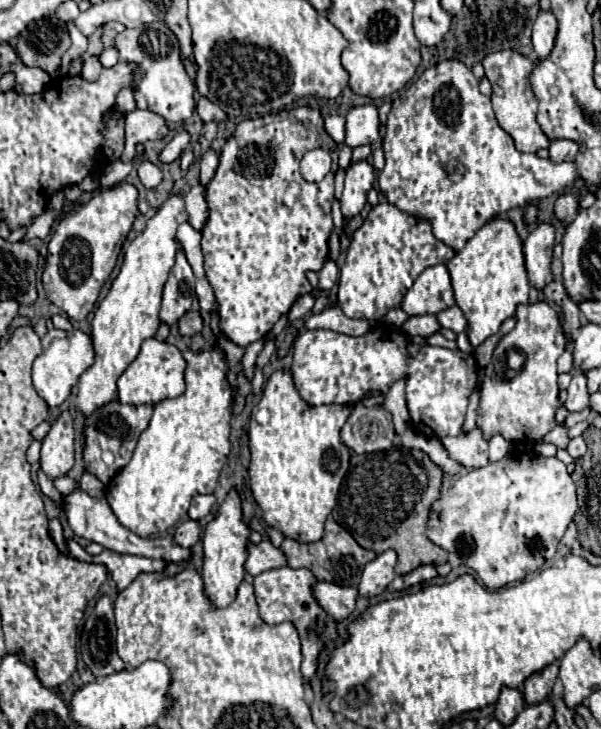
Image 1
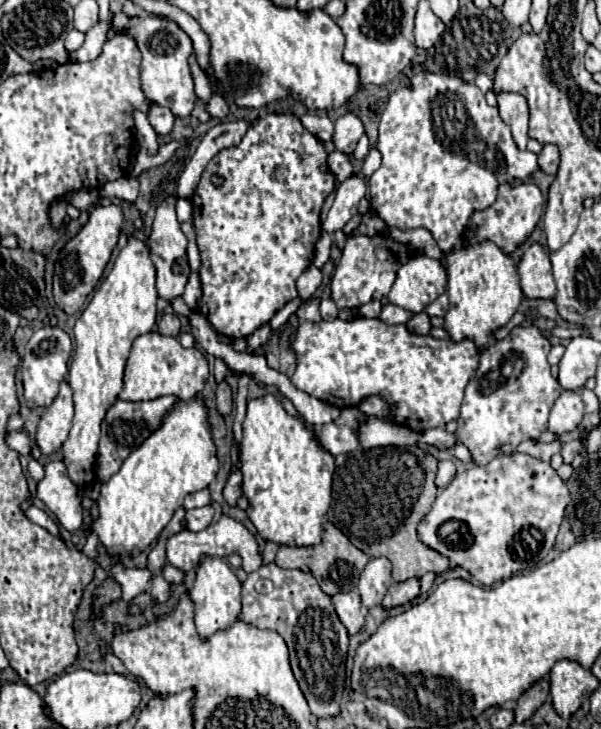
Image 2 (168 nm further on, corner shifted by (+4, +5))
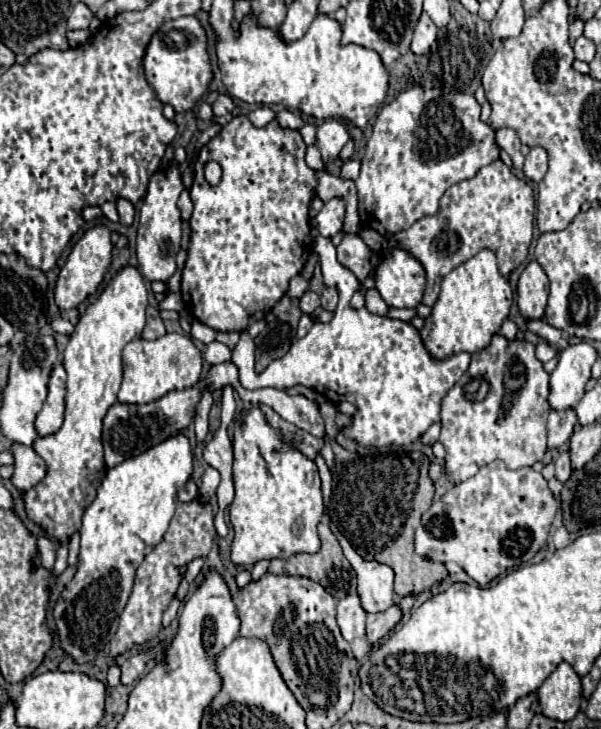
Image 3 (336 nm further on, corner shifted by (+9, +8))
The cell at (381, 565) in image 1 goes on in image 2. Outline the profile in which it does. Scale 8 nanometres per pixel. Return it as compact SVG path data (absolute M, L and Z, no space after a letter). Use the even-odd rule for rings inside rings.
M377 557L377 559L369 559L369 563L365 565L363 573L361 573L361 581L359 581L359 593L361 593L361 601L367 609L379 605L387 593L387 589L391 587L393 577L391 577L391 561L387 557Z

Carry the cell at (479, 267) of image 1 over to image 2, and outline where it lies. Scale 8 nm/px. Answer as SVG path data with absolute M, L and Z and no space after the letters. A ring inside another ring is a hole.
M491 241L467 249L461 247L447 255L447 295L451 303L443 317L443 329L451 341L471 339L479 351L491 347L491 339L495 343L493 333L507 325L523 301L513 259Z

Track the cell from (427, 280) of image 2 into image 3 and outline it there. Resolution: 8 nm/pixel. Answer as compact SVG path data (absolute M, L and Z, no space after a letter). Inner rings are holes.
M394 248L374 272L376 290L390 308L416 308L426 288L422 264L402 248Z

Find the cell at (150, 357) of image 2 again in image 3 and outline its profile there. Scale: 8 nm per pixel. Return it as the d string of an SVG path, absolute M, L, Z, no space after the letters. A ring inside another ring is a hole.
M166 334L156 340L134 338L124 346L124 380L118 392L118 402L148 404L162 398L170 390L186 390L200 382L202 354L194 346L192 338L180 334Z

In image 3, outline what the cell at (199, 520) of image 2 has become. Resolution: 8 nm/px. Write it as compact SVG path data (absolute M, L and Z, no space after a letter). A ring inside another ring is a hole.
M208 468L206 474L204 474L204 478L202 478L202 486L198 490L198 494L200 494L198 502L200 504L208 504L212 500L212 496L216 494L218 484L220 484L220 472L216 468Z

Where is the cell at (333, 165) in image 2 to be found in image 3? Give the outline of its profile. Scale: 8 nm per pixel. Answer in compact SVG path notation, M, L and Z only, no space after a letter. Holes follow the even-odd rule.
M316 146L306 148L306 164L316 172L326 172L326 164L324 164L324 160L320 156L320 150Z

